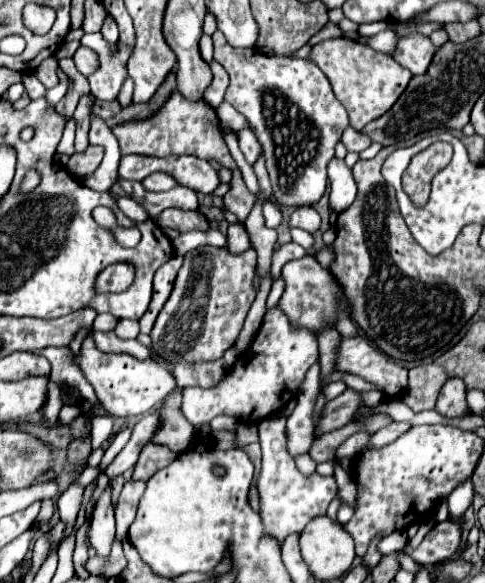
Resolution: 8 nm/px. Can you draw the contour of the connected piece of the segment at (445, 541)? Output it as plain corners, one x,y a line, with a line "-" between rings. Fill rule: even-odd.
453,520
439,522
431,528
431,532
423,538
417,550
413,550
411,558
423,566
433,566
439,560
445,560
453,556
459,550
461,542
461,530
459,524

